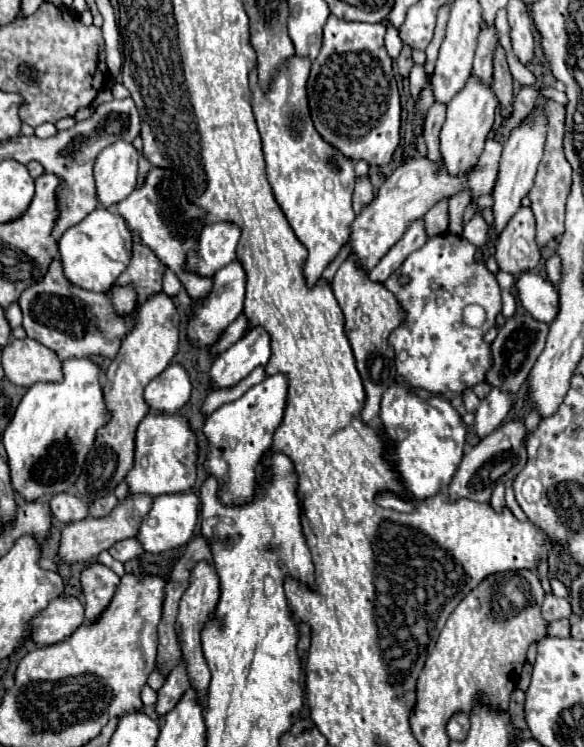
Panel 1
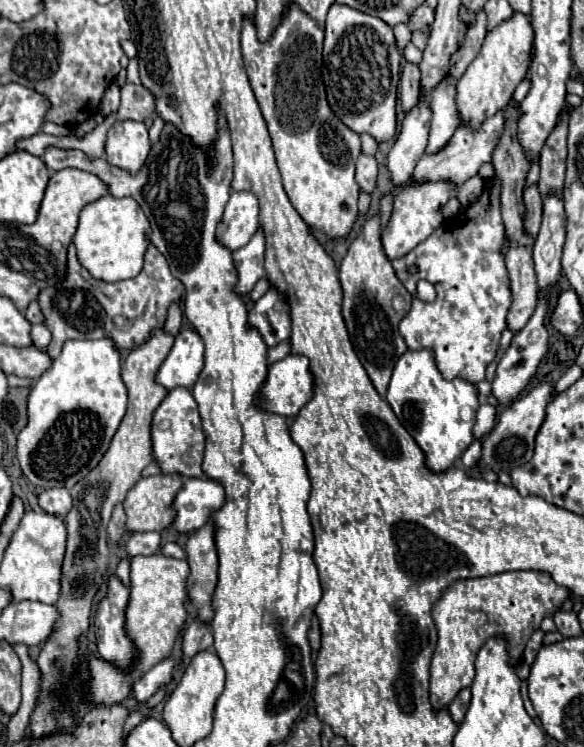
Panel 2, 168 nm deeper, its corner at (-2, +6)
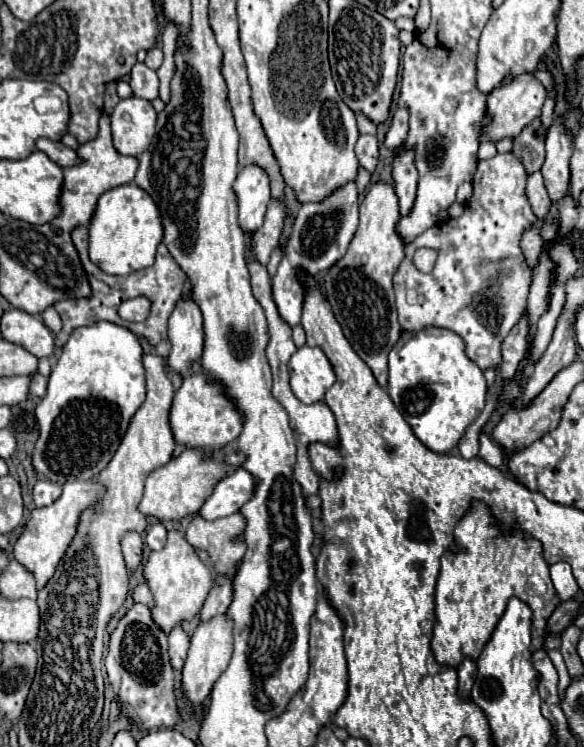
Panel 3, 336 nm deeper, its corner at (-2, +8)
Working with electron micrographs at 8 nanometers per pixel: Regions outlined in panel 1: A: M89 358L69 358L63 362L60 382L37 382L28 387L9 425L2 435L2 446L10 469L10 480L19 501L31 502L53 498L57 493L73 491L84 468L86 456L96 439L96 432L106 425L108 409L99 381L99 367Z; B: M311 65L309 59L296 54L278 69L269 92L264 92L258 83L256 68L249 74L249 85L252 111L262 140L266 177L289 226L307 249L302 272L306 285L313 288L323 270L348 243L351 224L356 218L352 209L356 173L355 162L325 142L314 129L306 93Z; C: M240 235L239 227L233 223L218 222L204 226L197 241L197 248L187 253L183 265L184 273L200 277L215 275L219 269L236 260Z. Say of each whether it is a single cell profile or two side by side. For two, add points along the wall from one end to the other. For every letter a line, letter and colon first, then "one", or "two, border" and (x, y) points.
A: one
B: one
C: one

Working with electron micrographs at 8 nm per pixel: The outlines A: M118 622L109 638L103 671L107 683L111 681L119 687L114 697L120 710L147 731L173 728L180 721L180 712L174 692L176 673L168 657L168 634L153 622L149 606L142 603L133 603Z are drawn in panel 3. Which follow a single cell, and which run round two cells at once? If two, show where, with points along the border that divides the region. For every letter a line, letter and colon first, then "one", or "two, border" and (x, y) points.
A: one

